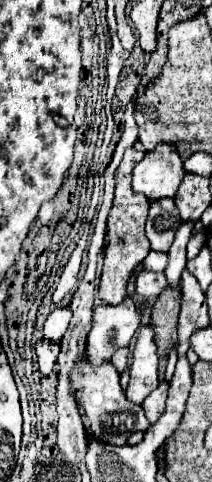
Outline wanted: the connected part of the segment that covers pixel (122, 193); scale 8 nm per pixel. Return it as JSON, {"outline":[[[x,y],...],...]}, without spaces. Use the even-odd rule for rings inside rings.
{"outline":[[[129,148],[125,150],[125,156],[115,172],[117,190],[115,190],[115,202],[111,208],[111,214],[107,218],[107,238],[105,238],[105,262],[103,262],[103,274],[99,284],[99,296],[105,304],[121,304],[125,300],[125,290],[129,284],[129,278],[133,270],[147,258],[149,254],[149,240],[145,234],[145,224],[149,212],[150,203],[143,194],[135,194],[131,190],[131,170],[133,166],[143,158],[143,152]]]}

